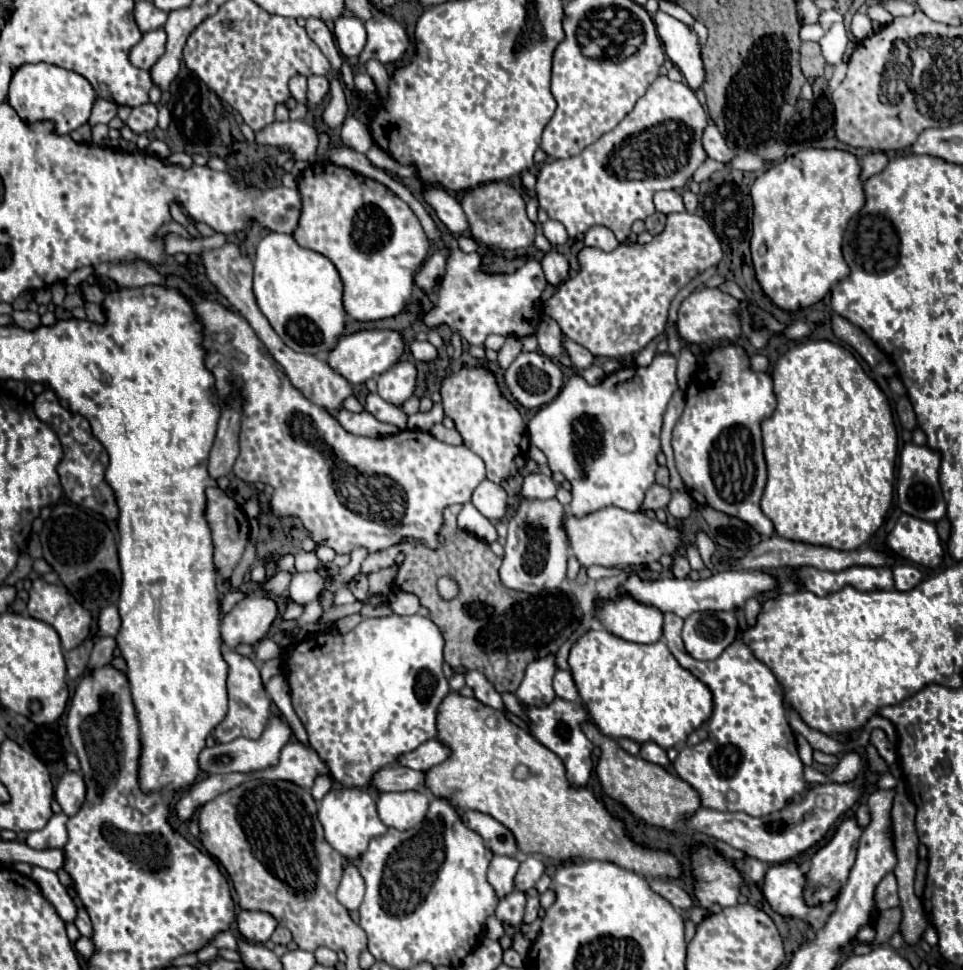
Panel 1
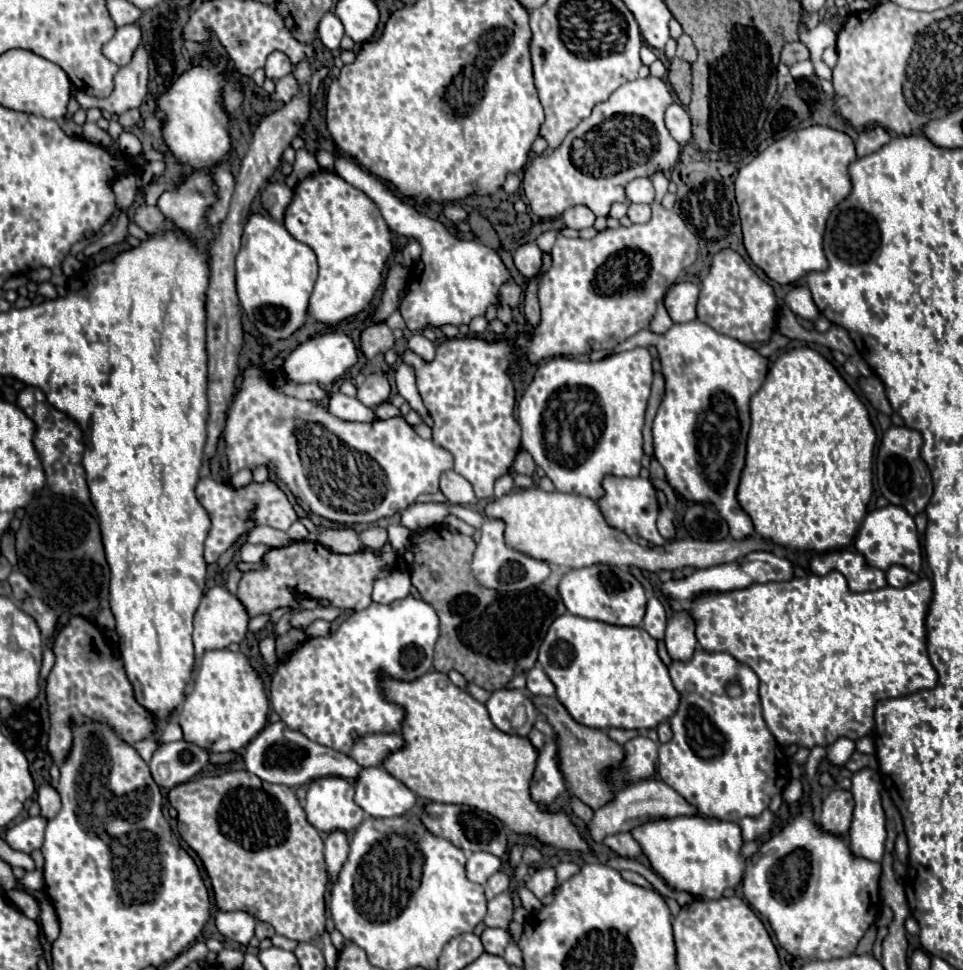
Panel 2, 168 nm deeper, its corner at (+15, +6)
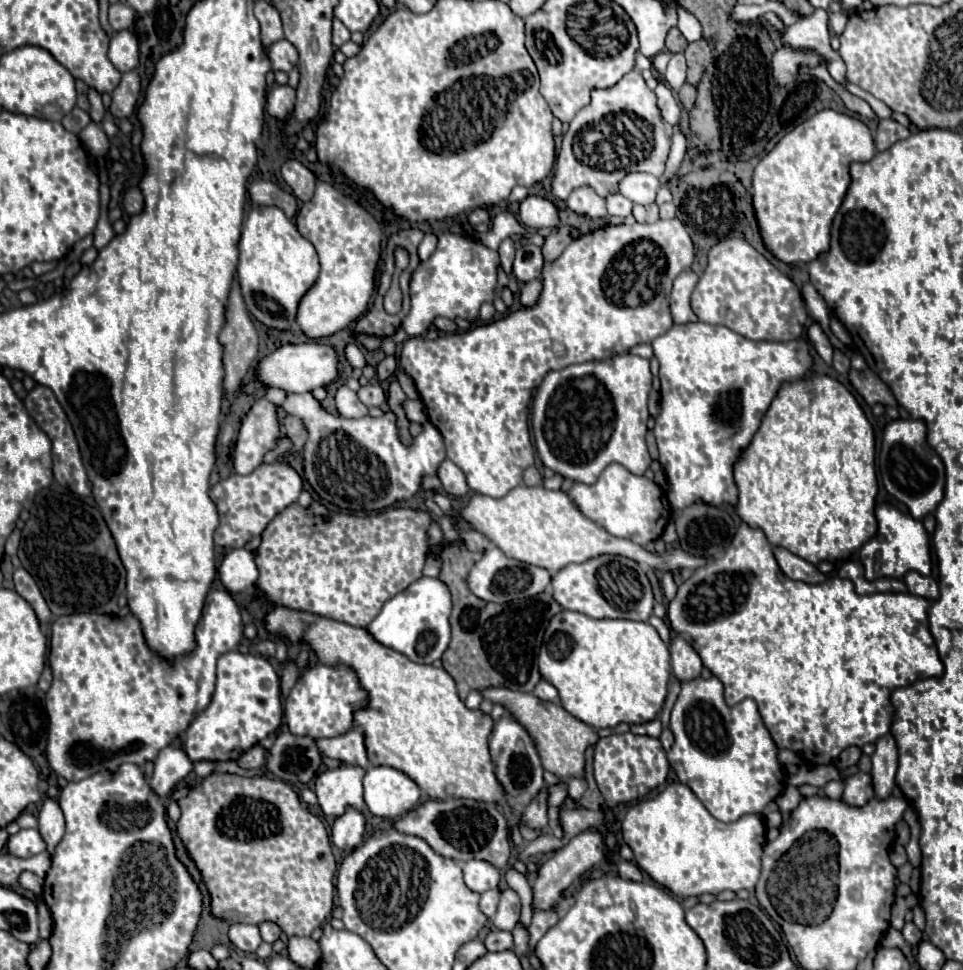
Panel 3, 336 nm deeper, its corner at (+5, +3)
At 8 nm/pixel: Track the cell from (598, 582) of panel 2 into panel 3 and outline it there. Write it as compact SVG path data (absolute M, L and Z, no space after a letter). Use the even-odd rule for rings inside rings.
M598 556L586 564L570 564L552 576L556 602L574 612L582 612L590 618L626 618L648 622L652 616L654 594L644 570L630 558L622 556Z

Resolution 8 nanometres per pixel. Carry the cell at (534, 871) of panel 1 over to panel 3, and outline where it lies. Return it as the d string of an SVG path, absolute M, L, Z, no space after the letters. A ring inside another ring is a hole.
M496 888L496 890L488 890L488 892L484 892L482 898L480 898L480 908L482 908L482 912L484 912L488 918L492 918L492 916L496 914L498 902L500 902L500 890L498 890L498 888Z

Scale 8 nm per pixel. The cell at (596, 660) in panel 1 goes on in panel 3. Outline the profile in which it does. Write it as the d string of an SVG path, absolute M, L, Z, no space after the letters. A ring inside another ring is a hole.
M580 612L556 614L540 648L542 678L558 688L562 706L592 728L612 728L618 722L644 724L658 718L670 680L668 646L646 622L596 620Z

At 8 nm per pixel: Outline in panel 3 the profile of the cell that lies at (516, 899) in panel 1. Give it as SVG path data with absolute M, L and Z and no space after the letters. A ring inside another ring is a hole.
M506 888L502 890L498 912L492 918L492 924L498 930L512 930L518 920L520 920L520 898L514 890Z

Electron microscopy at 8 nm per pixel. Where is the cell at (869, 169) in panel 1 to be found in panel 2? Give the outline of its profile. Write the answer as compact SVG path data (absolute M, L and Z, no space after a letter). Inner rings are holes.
M880 125L866 127L860 131L860 137L856 141L856 153L858 153L858 157L870 155L870 153L878 151L882 145L886 145L890 139L892 137L884 127L880 127Z

